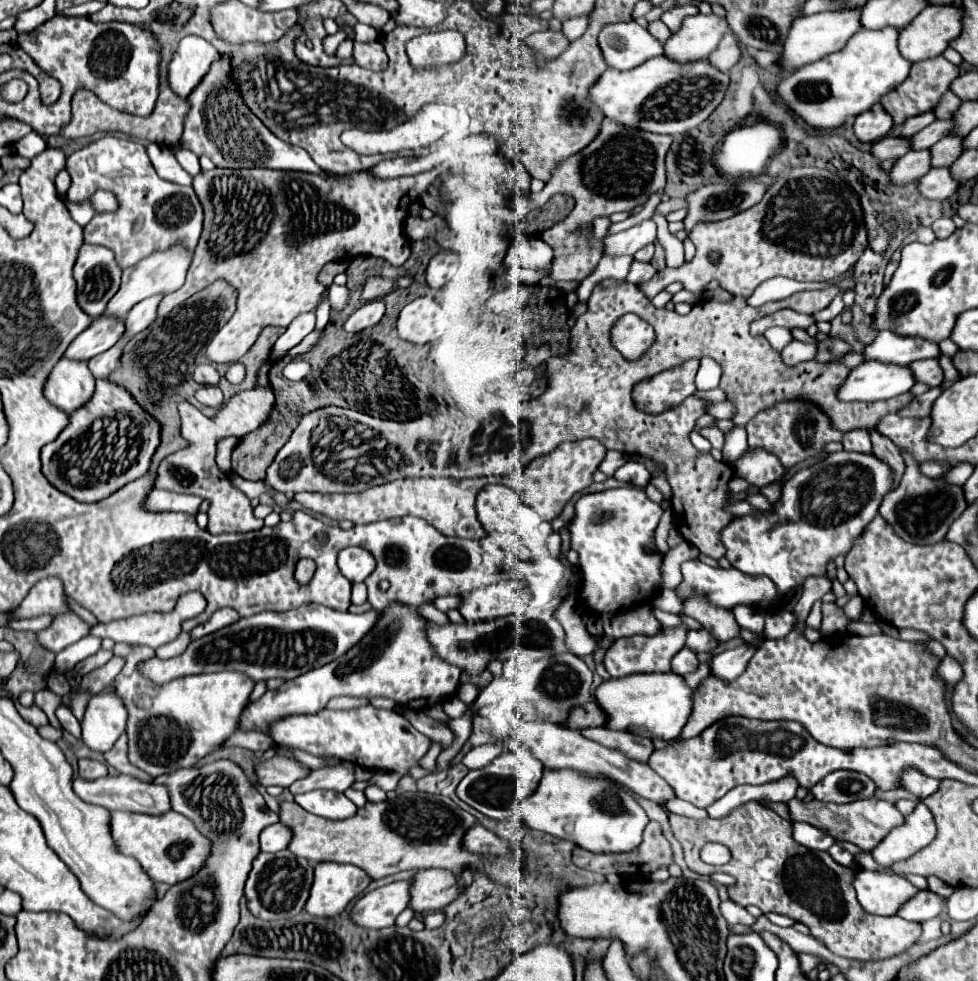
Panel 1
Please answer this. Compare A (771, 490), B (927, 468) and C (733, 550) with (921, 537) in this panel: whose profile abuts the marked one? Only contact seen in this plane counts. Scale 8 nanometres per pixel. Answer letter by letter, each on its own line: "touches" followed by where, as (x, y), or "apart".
A: apart
B: touches (924, 474)
C: touches (882, 500)

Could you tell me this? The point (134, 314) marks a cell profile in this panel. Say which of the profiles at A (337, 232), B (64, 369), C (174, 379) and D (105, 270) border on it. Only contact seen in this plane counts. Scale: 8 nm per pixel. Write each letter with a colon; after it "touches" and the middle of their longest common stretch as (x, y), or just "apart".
A: touches (157, 305)
B: apart
C: touches (139, 331)
D: apart

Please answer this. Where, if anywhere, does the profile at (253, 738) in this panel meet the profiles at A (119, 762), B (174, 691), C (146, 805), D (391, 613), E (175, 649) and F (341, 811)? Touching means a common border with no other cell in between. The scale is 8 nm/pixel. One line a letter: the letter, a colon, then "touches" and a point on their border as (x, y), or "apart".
A: apart
B: touches (228, 737)
C: apart
D: touches (253, 731)
E: apart
F: apart

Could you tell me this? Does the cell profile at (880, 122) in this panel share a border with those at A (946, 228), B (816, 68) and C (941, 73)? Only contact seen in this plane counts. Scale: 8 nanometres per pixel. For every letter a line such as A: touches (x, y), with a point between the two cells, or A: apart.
A: apart
B: touches (864, 110)
C: touches (888, 113)

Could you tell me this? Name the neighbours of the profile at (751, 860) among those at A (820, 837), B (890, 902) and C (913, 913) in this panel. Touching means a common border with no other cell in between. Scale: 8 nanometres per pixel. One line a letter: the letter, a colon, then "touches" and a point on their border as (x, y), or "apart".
A: touches (802, 844)
B: touches (859, 901)
C: touches (907, 920)

